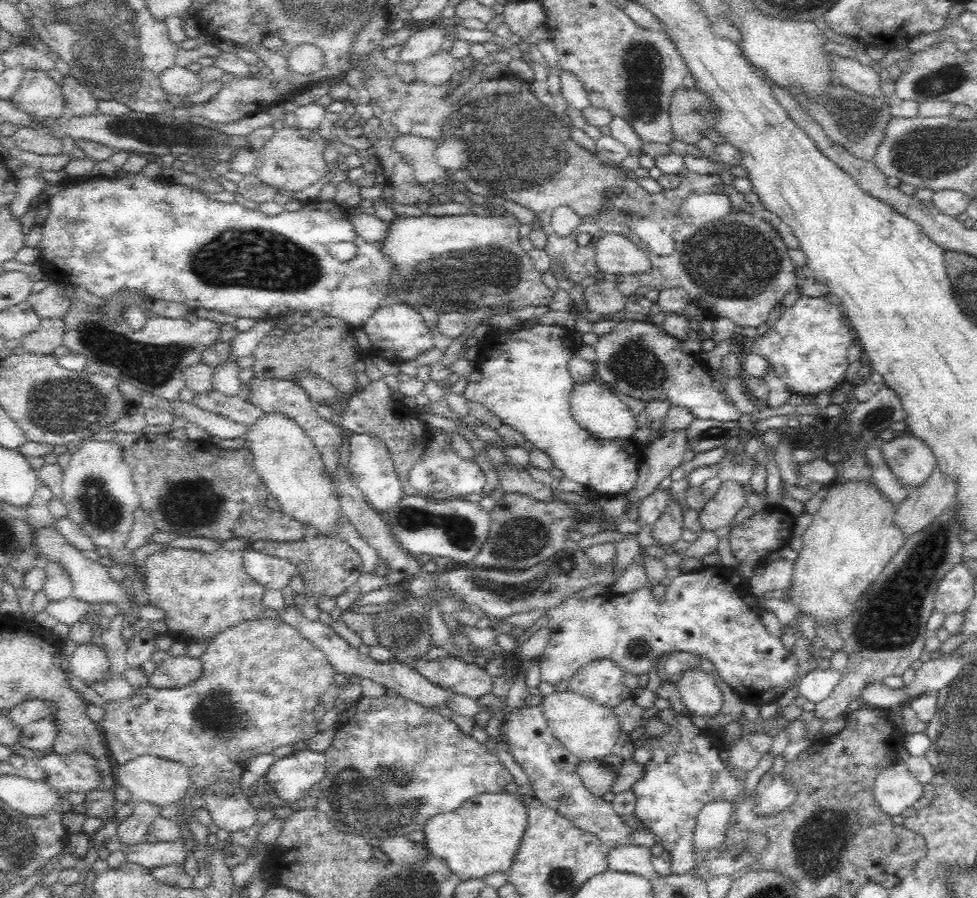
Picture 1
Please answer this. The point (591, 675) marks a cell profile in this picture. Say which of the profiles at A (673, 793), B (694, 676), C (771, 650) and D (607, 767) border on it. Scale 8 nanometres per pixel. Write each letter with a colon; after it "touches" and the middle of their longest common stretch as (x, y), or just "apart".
A: apart
B: apart
C: touches (595, 660)
D: apart

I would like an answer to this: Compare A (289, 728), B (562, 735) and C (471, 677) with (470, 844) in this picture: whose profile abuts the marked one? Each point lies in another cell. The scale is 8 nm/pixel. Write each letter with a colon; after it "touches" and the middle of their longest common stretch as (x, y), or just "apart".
A: apart
B: apart
C: apart

